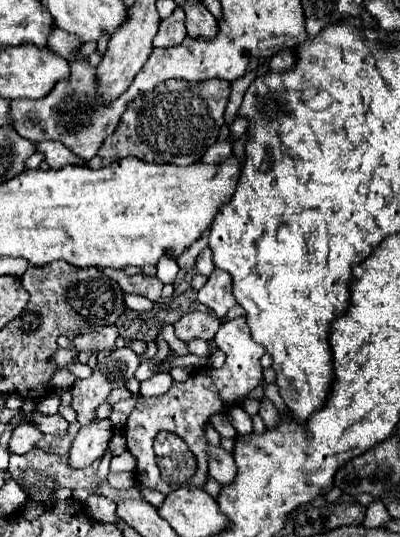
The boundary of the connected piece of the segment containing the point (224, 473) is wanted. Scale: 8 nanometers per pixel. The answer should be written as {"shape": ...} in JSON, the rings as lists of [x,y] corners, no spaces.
{"shape":[[[208,446],[210,452],[210,476],[220,484],[228,486],[236,478],[236,464],[230,452],[226,452],[222,446]]]}

